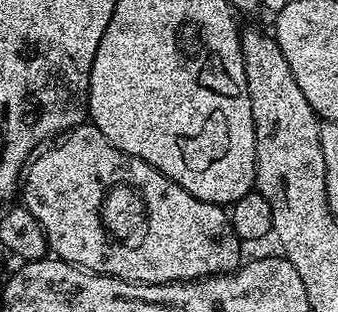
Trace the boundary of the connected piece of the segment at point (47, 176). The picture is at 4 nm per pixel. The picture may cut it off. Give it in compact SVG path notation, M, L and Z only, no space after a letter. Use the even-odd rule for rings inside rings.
M91 124L76 126L68 131L55 144L41 149L31 159L26 173L22 178L22 204L42 224L46 232L49 251L61 262L69 266L78 266L82 270L91 270L94 274L108 274L112 278L121 278L127 282L145 282L146 284L166 284L167 282L195 282L197 278L210 278L214 274L231 274L241 265L240 249L242 243L230 224L230 214L225 207L217 206L214 202L198 200L186 188L182 188L174 180L170 180L162 172L158 172L150 164L122 152L98 128Z

